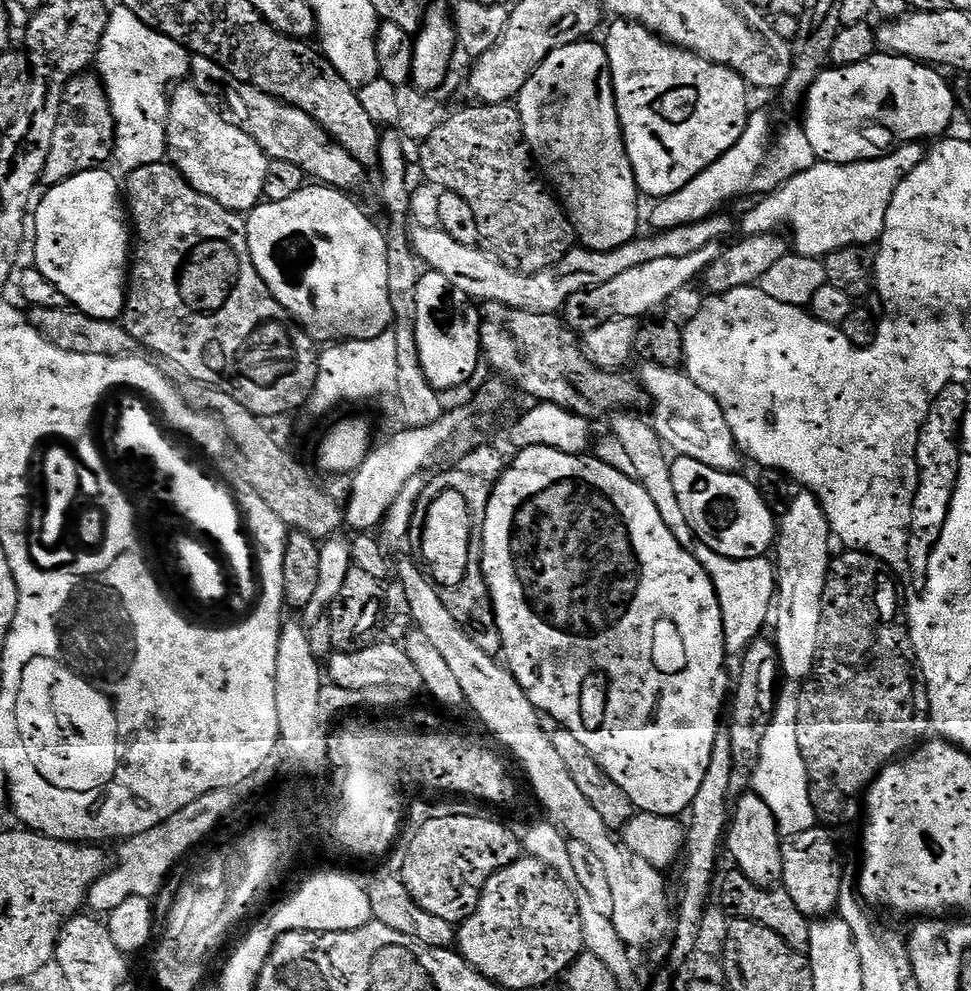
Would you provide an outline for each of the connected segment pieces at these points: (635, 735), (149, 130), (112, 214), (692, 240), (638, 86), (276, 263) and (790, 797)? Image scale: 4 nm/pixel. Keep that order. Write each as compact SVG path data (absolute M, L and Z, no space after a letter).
M534 446L521 448L515 455L512 465L501 471L500 481L491 485L492 493L482 521L484 549L478 557L492 595L498 630L502 634L502 656L506 667L522 686L536 711L545 717L553 716L563 731L572 732L574 738L578 738L578 742L582 742L582 746L586 746L586 750L599 760L602 770L606 770L606 774L626 790L633 809L659 816L683 817L683 812L685 815L692 807L694 794L698 794L698 786L702 786L702 778L706 778L714 738L722 728L720 711L723 708L725 711L730 696L730 676L728 680L728 668L724 665L722 610L714 582L698 562L695 551L680 544L678 538L670 534L666 522L662 522L662 514L658 514L658 506L654 506L654 498L650 498L635 479L592 454L575 456L546 446Z
M113 7L108 14L108 25L100 43L100 50L94 61L98 75L104 84L104 92L110 102L110 110L116 123L115 163L120 163L124 170L161 163L168 150L168 102L170 89L177 82L189 75L192 56L174 38L146 26L128 8Z
M95 168L89 172L78 174L61 184L53 184L47 191L48 193L44 197L42 197L43 195L39 197L38 203L34 208L34 224L36 220L36 260L34 260L34 266L39 272L46 274L46 278L50 278L50 282L54 282L54 286L58 286L58 290L62 290L62 294L66 294L69 305L75 311L84 312L90 318L98 318L99 320L116 320L123 313L126 285L130 280L130 224L125 219L126 208L122 203L121 185L120 188L116 185L115 178L108 173L108 170Z
M724 215L708 216L695 224L672 226L667 230L657 231L660 232L657 236L641 235L626 246L609 252L595 252L583 246L576 246L554 266L541 272L516 272L483 247L454 242L454 238L450 238L450 234L446 234L439 227L416 226L411 229L410 235L420 264L443 274L445 278L450 278L450 282L454 282L454 286L458 286L458 290L462 290L462 294L466 294L474 302L501 304L514 310L551 316L559 313L564 303L574 294L602 286L602 282L610 282L610 278L618 278L618 274L626 274L626 270L634 270L634 266L655 262L658 258L686 258L686 254L695 254L706 246L727 241L732 228L734 232L734 220L732 224L731 218Z
M619 18L611 22L613 24L608 28L608 37L603 37L602 43L608 55L620 129L630 166L634 170L636 187L645 197L663 198L678 194L686 182L694 182L702 170L718 162L718 158L734 147L738 138L742 138L750 115L750 86L734 70L707 60L697 52L677 48L675 44L651 32L644 24Z
M319 182L309 183L298 194L286 198L286 202L262 202L257 208L247 213L248 222L248 249L250 258L266 286L274 294L281 306L289 312L293 320L299 322L317 341L343 342L346 340L369 340L378 338L383 332L393 327L393 317L390 304L390 291L387 289L387 242L382 228L375 224L354 201L351 200L347 191L339 188L329 188Z
M795 691L779 693L776 712L768 724L766 738L762 740L762 754L758 758L756 773L751 782L751 787L760 795L762 802L770 806L770 814L774 814L780 835L784 838L802 834L802 830L810 830L818 824L808 789L806 762L802 758L802 750L798 750L799 705Z

